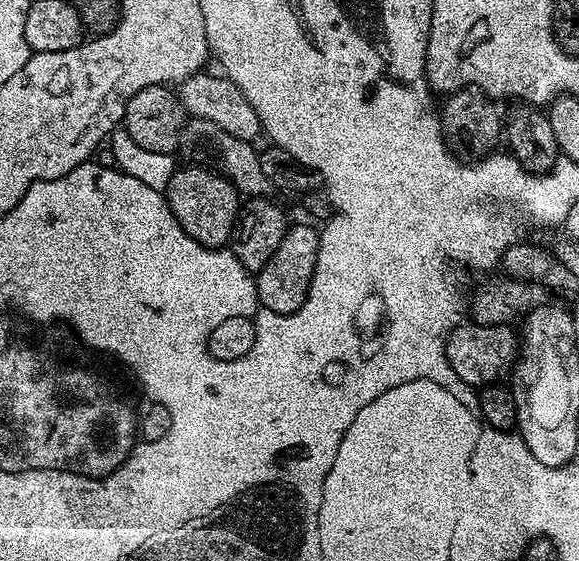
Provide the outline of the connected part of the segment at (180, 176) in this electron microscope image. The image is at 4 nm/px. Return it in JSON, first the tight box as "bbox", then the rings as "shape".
{"bbox":[166,166,242,249],"shape":[[[204,166],[184,167],[188,168],[178,169],[168,180],[166,195],[170,210],[174,218],[178,218],[178,226],[182,226],[182,230],[190,234],[194,242],[207,248],[223,249],[231,241],[232,230],[242,208],[241,197],[232,181],[219,172]]]}

